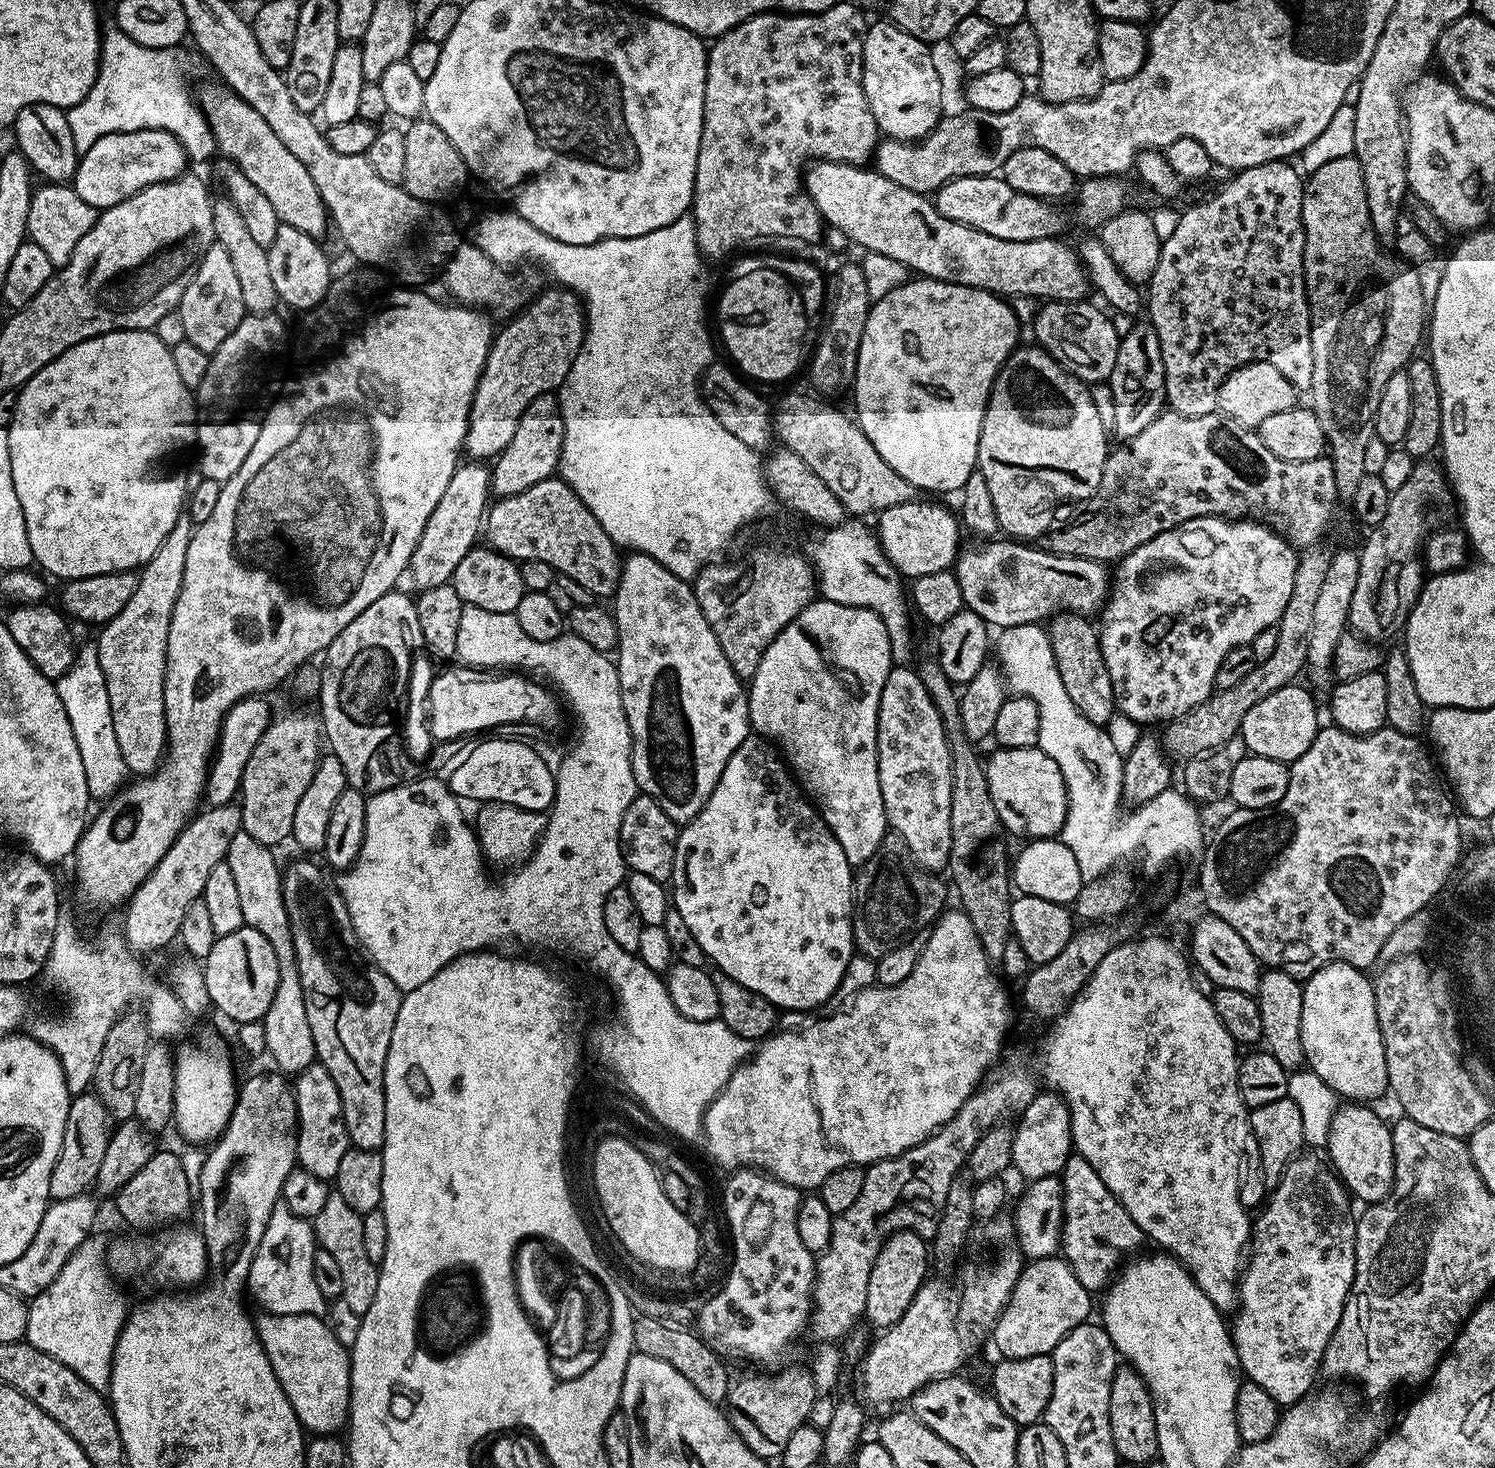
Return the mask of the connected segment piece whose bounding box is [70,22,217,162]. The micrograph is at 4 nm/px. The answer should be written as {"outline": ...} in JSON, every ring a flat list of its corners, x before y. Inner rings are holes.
{"outline":[[112,22,105,23,102,32,100,69,94,86,90,94,86,94,86,98,70,110,77,153,90,150,90,146,106,134,157,128,178,138,189,161,211,161,217,151,216,139,193,93,188,93,184,85,184,75,188,72,185,49,180,46,147,48,136,44,134,38,119,31]]}

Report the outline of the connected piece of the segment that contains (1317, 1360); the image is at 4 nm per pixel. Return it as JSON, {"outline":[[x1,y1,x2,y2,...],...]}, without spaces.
{"outline":[[1297,1154,1289,1162,1280,1181,1271,1189,1268,1205,1251,1225,1250,1251,1238,1281,1236,1321,1230,1324,1241,1373,1258,1382,1281,1406,1303,1401,1313,1391,1316,1372,1318,1376,1324,1363,1324,1351,1342,1318,1356,1273,1357,1217,1354,1212,1352,1216,1350,1193,1323,1159,1304,1155]]}

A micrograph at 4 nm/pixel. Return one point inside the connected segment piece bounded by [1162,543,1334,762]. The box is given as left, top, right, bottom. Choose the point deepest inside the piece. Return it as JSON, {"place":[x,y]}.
{"place":[1212,723]}

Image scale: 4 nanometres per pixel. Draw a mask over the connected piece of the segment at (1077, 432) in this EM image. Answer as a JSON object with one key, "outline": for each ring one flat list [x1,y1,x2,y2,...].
{"outline":[[1017,346,992,383,976,455,976,466,982,478,986,478,1001,533,1017,542,1039,541,1053,527,1054,521,1048,511,1055,504,1063,500,1091,500,1098,490,1098,482,1102,482,1102,470,1108,461,1108,440,1110,436,1102,426,1102,418,1098,418,1091,387,1067,372,1043,348]]}

